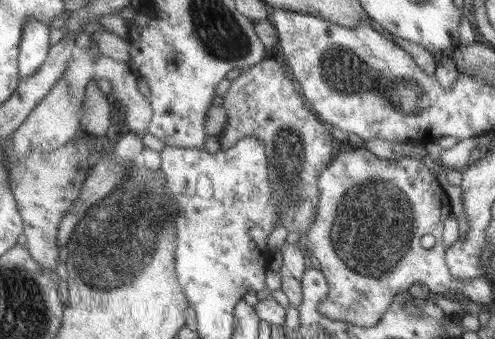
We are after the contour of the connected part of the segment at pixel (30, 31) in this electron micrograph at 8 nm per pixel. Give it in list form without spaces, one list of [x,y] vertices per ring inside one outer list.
[[[28,19],[27,23],[24,23],[22,40],[19,42],[21,82],[43,66],[50,50],[49,26],[41,20]]]

